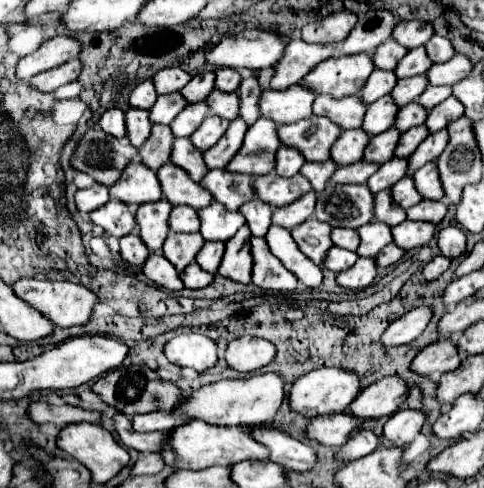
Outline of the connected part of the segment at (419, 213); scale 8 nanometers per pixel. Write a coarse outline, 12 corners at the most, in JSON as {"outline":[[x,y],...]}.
{"outline":[[422,200],[406,210],[408,220],[438,224],[446,214],[442,202]]}

